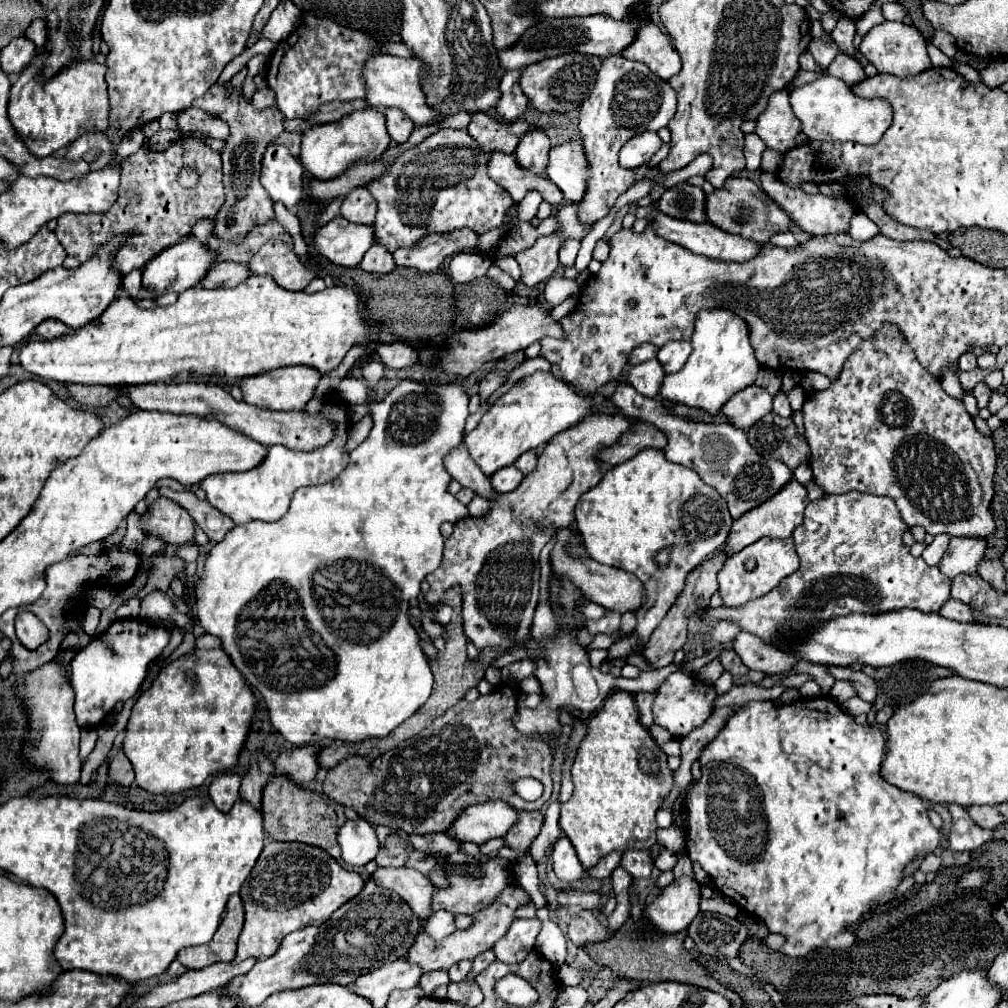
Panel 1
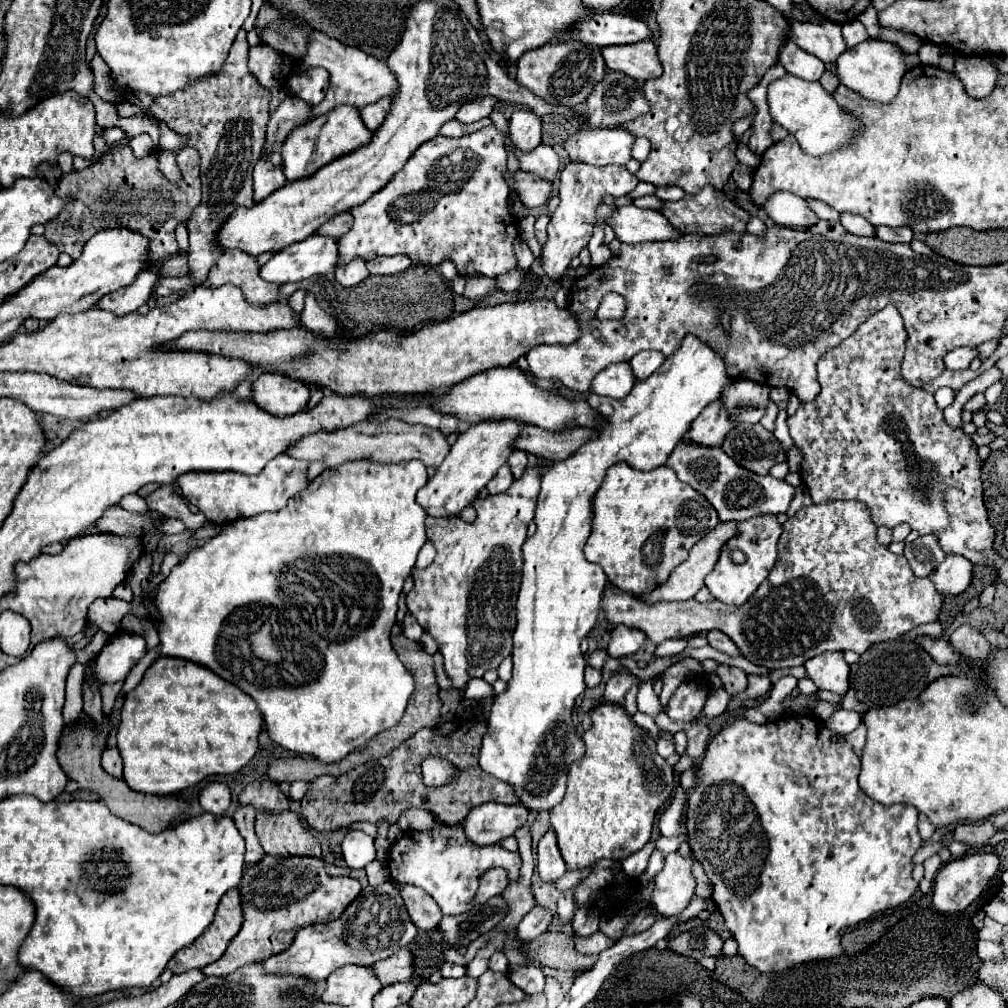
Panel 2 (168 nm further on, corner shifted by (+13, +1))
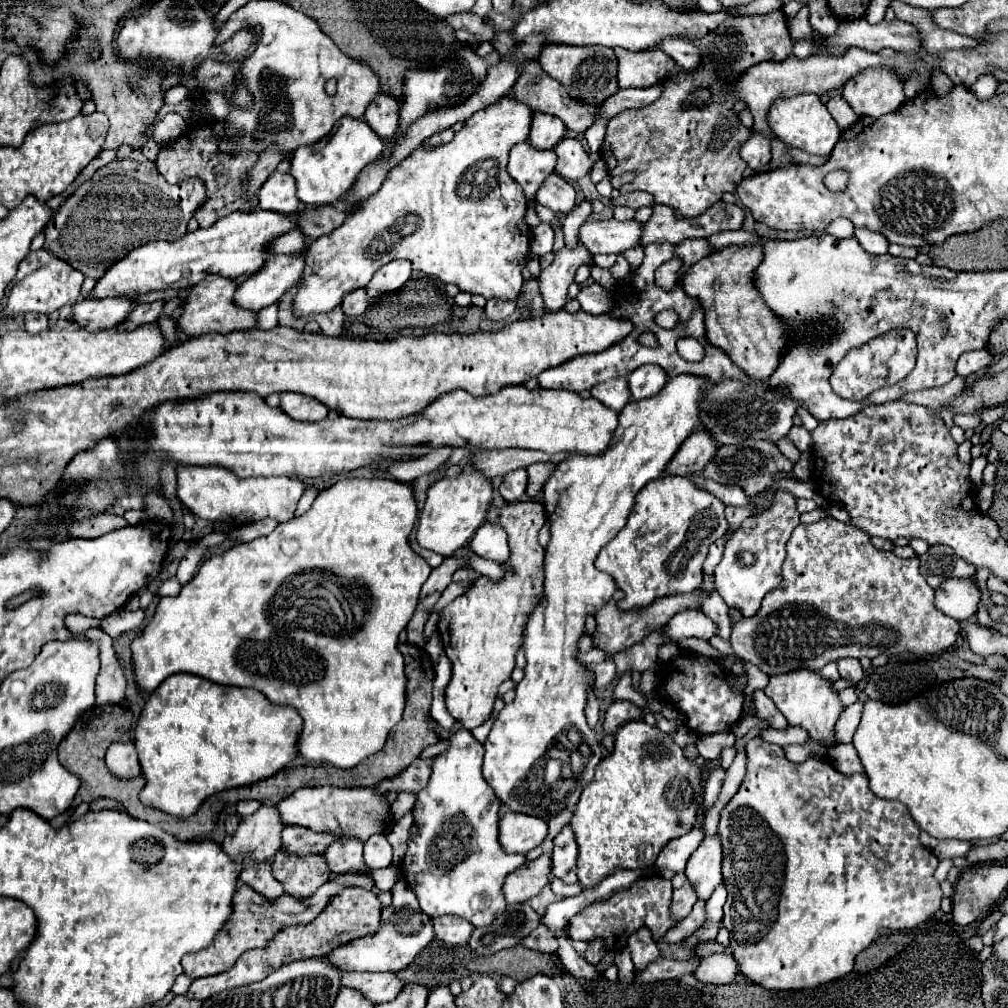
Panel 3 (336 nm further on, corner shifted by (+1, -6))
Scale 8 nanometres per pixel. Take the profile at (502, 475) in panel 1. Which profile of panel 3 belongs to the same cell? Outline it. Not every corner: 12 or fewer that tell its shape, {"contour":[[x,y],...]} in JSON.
{"contour":[[527,469],[503,477],[499,491],[505,501],[519,501],[527,487]]}

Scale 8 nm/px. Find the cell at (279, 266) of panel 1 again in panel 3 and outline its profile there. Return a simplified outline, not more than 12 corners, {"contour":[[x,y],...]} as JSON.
{"contour":[[209,275],[189,289],[177,331],[197,337],[255,327],[235,307],[233,279]]}

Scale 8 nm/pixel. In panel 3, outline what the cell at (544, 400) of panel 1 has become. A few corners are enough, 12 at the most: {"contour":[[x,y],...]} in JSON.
{"contour":[[471,465],[427,491],[415,537],[451,557],[493,501]]}

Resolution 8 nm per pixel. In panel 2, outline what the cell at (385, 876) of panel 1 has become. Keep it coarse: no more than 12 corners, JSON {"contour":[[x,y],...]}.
{"contour":[[399,884],[401,898],[419,930],[439,926],[441,910],[425,890]]}

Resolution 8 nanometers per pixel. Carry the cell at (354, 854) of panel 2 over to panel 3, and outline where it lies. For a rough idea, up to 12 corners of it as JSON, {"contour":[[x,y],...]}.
{"contour":[[385,835],[365,843],[365,865],[385,869],[393,861]]}

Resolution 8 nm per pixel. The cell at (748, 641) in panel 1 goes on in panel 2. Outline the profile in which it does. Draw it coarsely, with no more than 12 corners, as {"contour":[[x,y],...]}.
{"contour":[[711,630],[707,640],[713,648],[729,654],[741,656],[733,640],[719,630]]}

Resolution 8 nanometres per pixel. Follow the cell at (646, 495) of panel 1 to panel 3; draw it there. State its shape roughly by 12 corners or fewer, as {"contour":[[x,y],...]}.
{"contour":[[689,477],[639,491],[595,567],[625,611],[691,593],[725,505]]}

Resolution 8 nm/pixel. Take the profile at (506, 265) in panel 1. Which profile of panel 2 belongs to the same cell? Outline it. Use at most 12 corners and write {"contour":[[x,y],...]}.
{"contour":[[505,136],[421,144],[351,208],[339,264],[515,268]]}

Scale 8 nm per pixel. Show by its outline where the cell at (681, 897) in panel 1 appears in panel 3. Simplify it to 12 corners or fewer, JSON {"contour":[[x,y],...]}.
{"contour":[[717,833],[689,857],[685,875],[699,899],[723,881]]}

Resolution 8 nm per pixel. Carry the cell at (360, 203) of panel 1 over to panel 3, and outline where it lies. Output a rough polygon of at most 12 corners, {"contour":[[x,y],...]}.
{"contour":[[301,203],[297,227],[319,239],[341,227],[345,213],[333,205]]}

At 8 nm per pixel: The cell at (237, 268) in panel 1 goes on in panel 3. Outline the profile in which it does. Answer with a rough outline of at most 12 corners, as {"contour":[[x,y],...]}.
{"contour":[[165,301],[141,303],[119,327],[133,331],[145,323],[157,321]]}

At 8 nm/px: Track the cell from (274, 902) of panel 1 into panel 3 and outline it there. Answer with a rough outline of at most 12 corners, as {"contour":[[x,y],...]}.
{"contour":[[347,887],[313,923],[245,951],[229,971],[195,979],[187,997],[265,979],[285,963],[325,957],[375,935],[383,905]]}

